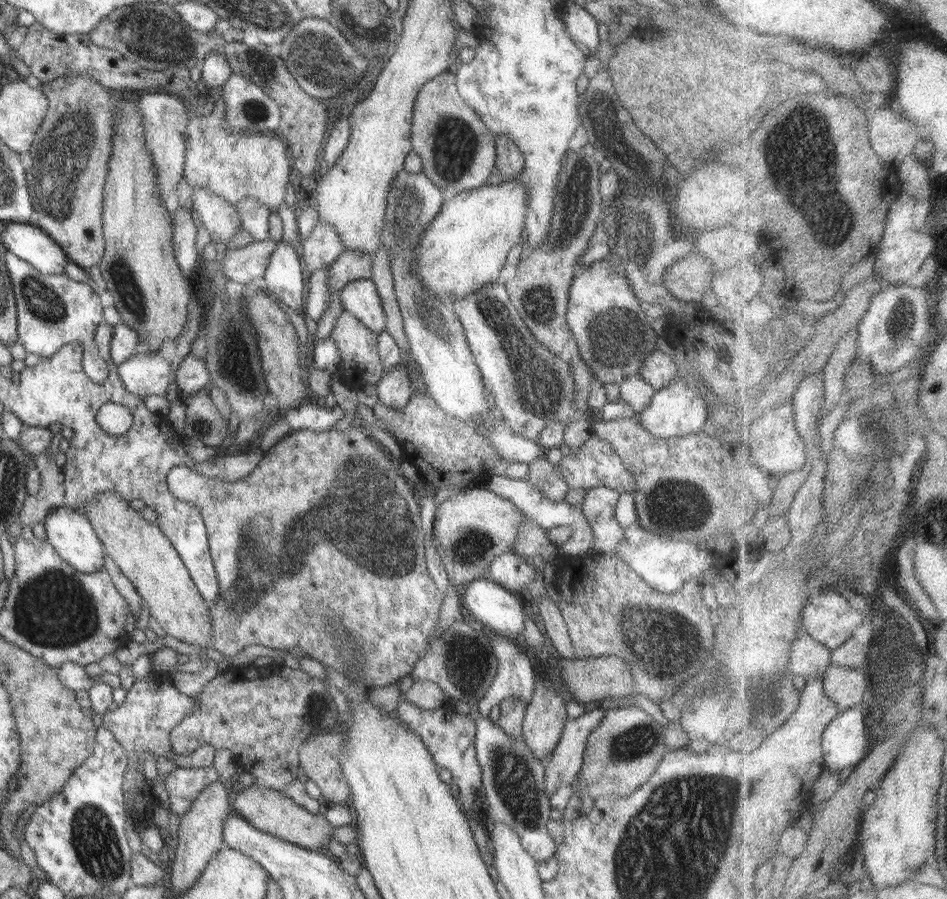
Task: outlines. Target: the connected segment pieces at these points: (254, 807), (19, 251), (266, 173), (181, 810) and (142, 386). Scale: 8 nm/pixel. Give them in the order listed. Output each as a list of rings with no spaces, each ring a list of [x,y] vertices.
[[[256,783],[248,788],[239,788],[236,813],[254,828],[309,851],[328,853],[330,838],[334,836],[334,826],[321,813],[312,814],[282,791],[260,787]]]
[[[33,222],[8,224],[2,230],[6,248],[47,275],[65,274],[64,265],[70,262],[66,252]]]
[[[221,99],[212,114],[190,118],[186,134],[184,178],[192,188],[207,187],[235,207],[244,198],[254,198],[271,213],[276,213],[285,203],[288,182],[296,180],[286,142],[279,135],[234,134],[228,130]]]
[[[177,765],[165,778],[165,788],[169,794],[170,808],[179,816],[186,814],[204,787],[218,781],[216,767],[189,769]]]
[[[141,349],[137,351],[128,360],[118,365],[118,376],[120,376],[124,388],[141,399],[152,395],[166,396],[168,387],[176,380],[171,361],[164,358],[160,350],[146,352]]]

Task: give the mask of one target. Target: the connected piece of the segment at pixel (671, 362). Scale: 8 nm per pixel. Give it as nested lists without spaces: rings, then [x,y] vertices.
[[[657,349],[644,358],[644,364],[640,366],[638,372],[650,386],[659,391],[666,388],[677,376],[678,369],[673,353],[665,353]]]

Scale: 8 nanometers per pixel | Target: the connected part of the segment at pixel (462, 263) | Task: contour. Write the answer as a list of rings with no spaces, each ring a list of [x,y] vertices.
[[[495,136],[496,168],[503,180],[498,185],[484,184],[480,188],[459,192],[452,199],[442,203],[442,209],[430,227],[422,234],[416,247],[416,259],[412,263],[412,274],[420,280],[420,284],[432,292],[440,300],[464,298],[484,284],[492,284],[498,280],[500,272],[506,262],[510,249],[518,244],[524,225],[526,225],[526,185],[522,184],[519,176],[525,169],[522,152],[508,136]]]

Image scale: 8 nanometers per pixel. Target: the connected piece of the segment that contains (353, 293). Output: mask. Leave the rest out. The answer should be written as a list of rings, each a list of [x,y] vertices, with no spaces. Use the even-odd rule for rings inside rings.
[[[371,278],[349,282],[342,287],[339,295],[345,310],[352,313],[368,330],[376,334],[385,330],[388,316]]]

